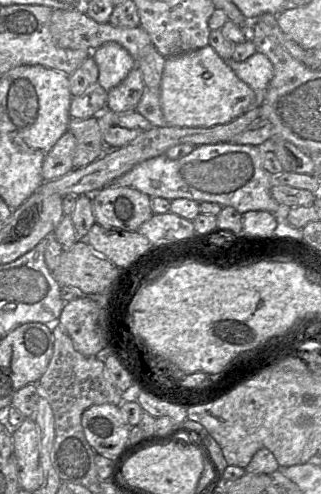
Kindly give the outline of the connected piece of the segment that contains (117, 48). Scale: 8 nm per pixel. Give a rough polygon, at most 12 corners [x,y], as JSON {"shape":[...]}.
{"shape":[[115,42],[91,53],[98,84],[106,91],[120,84],[137,66]]}

